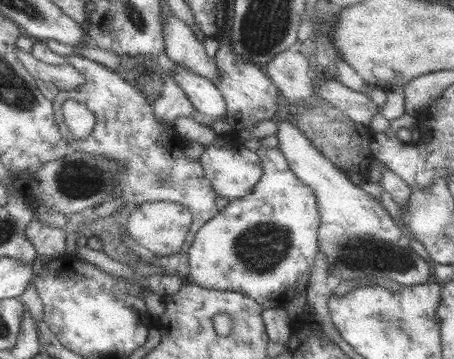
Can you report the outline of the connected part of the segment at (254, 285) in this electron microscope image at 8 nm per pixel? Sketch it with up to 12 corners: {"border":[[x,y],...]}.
{"border":[[278,146],[204,224],[190,279],[264,309],[302,294],[320,251],[314,188]]}

